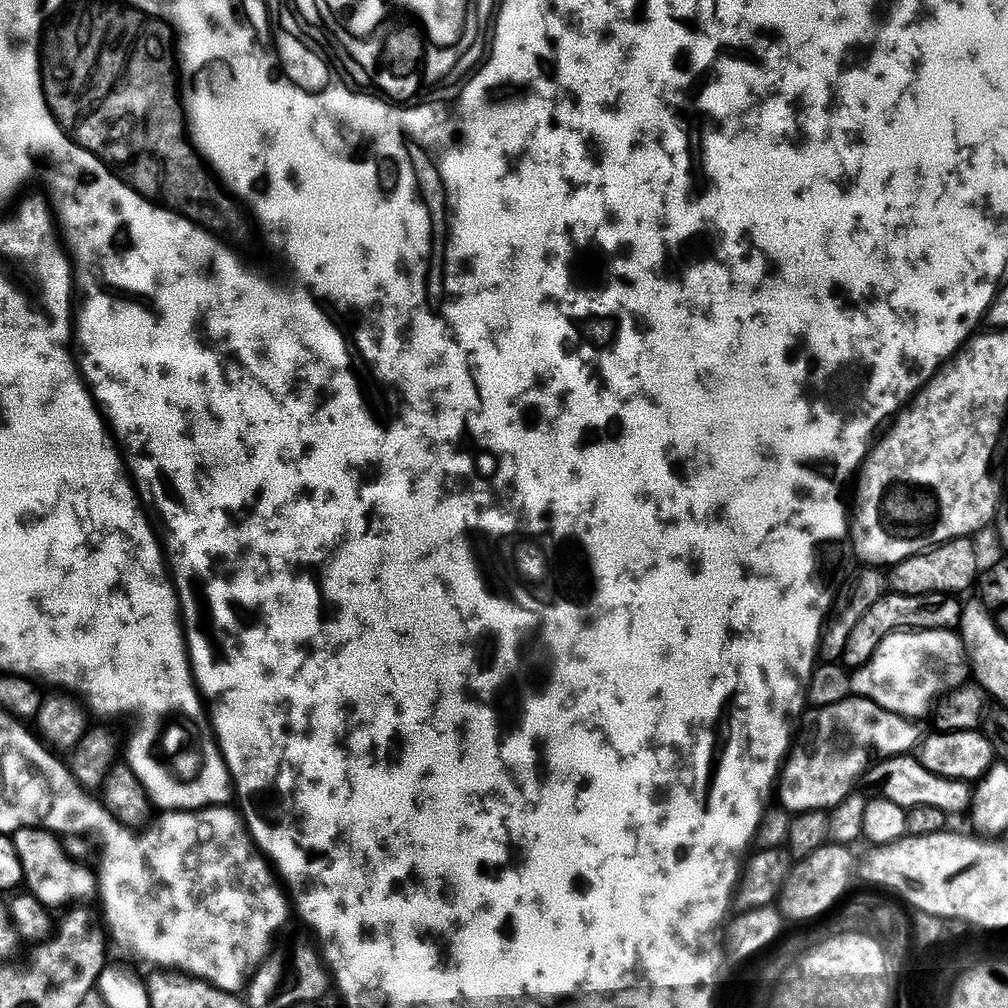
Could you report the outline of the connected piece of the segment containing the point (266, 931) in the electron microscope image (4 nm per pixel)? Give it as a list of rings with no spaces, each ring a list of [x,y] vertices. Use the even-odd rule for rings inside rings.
[[[217,806],[214,808],[202,808],[195,812],[173,812],[165,811],[165,816],[160,816],[151,821],[150,827],[143,833],[144,840],[134,840],[128,844],[114,844],[110,851],[102,849],[100,854],[107,858],[110,864],[104,864],[98,868],[98,900],[104,903],[104,916],[108,919],[108,928],[114,935],[124,935],[126,943],[132,947],[136,956],[159,966],[164,970],[179,970],[187,975],[196,976],[213,984],[224,992],[240,994],[245,991],[249,983],[250,974],[269,959],[272,948],[272,939],[284,928],[284,923],[290,916],[290,896],[285,885],[278,879],[273,865],[269,863],[263,852],[256,847],[253,833],[247,823],[236,812],[231,812],[231,807]]]

